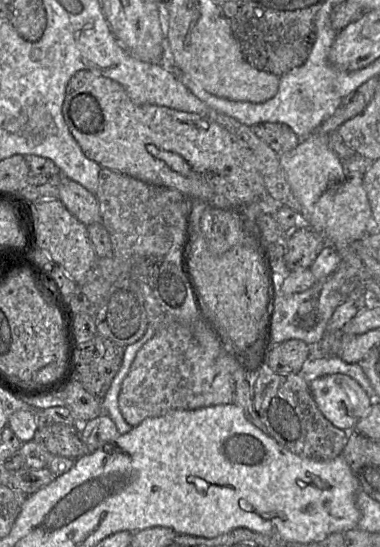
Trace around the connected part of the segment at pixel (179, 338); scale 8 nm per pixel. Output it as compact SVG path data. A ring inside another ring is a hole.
M198 318L190 325L171 323L156 330L154 336L137 352L122 382L118 405L125 421L132 427L148 417L157 417L171 410L194 410L233 403L234 373L239 367L218 345L211 331Z

